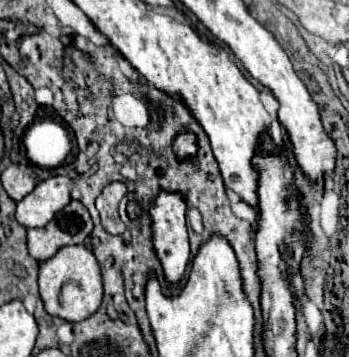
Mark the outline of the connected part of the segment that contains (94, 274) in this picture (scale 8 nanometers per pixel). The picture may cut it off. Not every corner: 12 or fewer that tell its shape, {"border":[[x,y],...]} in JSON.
{"border":[[84,245],[40,263],[50,315],[84,321],[102,303],[100,265]]}

